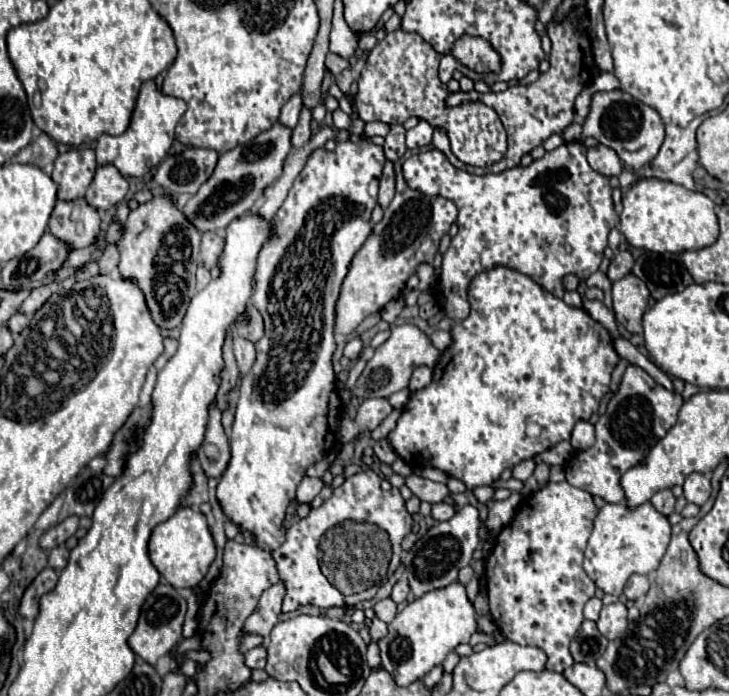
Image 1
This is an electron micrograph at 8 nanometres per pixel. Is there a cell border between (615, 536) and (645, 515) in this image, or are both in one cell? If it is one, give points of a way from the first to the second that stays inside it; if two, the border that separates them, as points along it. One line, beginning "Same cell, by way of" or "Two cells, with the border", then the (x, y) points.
Same cell, by way of (630, 525)

